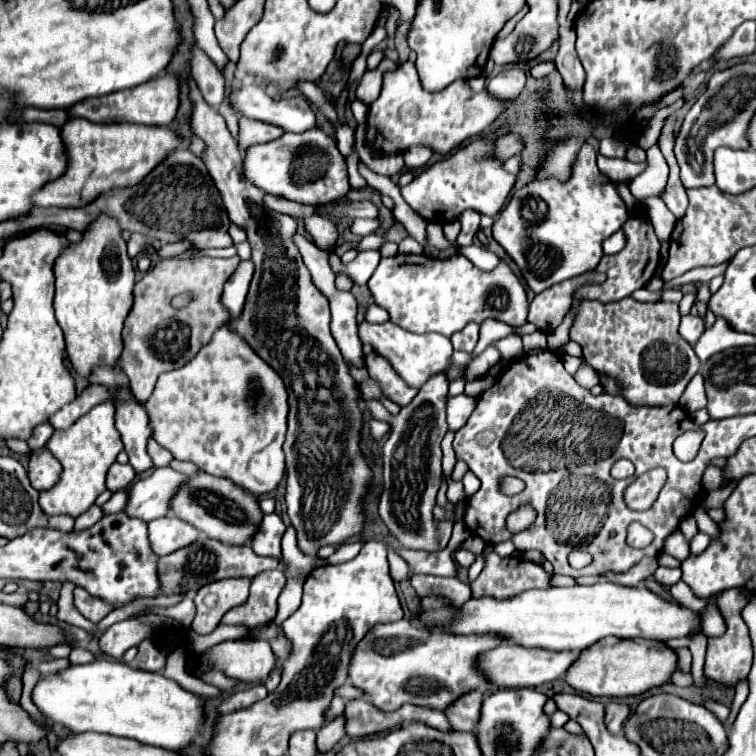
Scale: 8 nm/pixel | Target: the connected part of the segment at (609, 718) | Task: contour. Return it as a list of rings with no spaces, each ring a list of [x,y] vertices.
[[[606,703],[606,727],[612,733],[620,733],[624,721],[630,717],[630,705],[626,703]]]

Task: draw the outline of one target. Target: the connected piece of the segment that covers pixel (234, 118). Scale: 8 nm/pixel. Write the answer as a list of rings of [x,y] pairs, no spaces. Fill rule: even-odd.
[[[228,98],[224,99],[222,105],[219,108],[219,113],[224,117],[228,130],[232,136],[236,139],[238,137],[238,114],[230,107]]]

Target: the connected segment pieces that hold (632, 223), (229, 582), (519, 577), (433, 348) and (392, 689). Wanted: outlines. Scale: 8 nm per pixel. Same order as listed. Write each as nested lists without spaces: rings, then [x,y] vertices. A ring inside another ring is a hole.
[[[640,211],[636,217],[630,217],[622,225],[622,231],[626,235],[624,249],[620,253],[614,253],[614,255],[604,255],[600,265],[596,265],[596,271],[608,275],[606,283],[602,283],[602,285],[582,285],[572,295],[574,299],[598,299],[602,303],[618,301],[618,299],[624,299],[624,297],[632,295],[636,289],[644,287],[654,277],[654,273],[658,269],[658,261],[660,261],[660,241],[654,233],[654,227],[652,227],[648,215],[644,211]]]
[[[248,577],[220,579],[204,585],[204,589],[200,589],[194,597],[196,617],[192,621],[192,629],[200,635],[212,633],[226,611],[242,605],[248,599],[248,587]]]
[[[486,553],[484,569],[474,581],[472,597],[490,595],[496,599],[514,597],[526,589],[548,587],[550,575],[532,561],[518,557],[498,557],[496,553]]]
[[[390,321],[380,323],[380,325],[360,323],[358,333],[360,333],[362,345],[370,345],[378,355],[382,355],[394,367],[394,371],[406,381],[406,385],[410,385],[414,389],[420,389],[432,375],[444,371],[450,363],[452,343],[448,337],[438,335],[438,333],[416,335],[406,329],[400,329],[398,325],[394,325]]]
[[[406,619],[380,623],[366,633],[360,645],[356,645],[352,665],[348,667],[348,681],[358,687],[370,703],[384,711],[396,711],[404,703],[444,709],[466,691],[488,685],[484,675],[476,669],[476,659],[480,653],[494,649],[500,643],[502,641],[492,635],[464,637],[440,631],[432,633],[410,625]]]

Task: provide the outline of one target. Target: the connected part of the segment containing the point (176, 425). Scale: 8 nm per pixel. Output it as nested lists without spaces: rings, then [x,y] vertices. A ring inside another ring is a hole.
[[[224,325],[188,365],[158,377],[152,397],[146,401],[146,413],[154,431],[154,439],[166,447],[174,459],[190,461],[210,475],[230,479],[232,483],[248,489],[248,493],[258,497],[274,491],[284,477],[286,467],[282,443],[288,417],[286,397],[288,395],[282,377],[276,375],[266,361],[254,355],[238,333]]]

